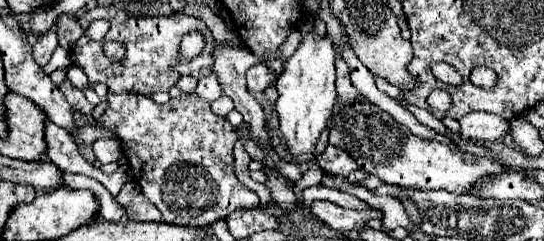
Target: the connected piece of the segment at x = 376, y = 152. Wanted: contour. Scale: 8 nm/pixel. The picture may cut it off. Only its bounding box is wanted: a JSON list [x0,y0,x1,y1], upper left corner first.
[329,102,505,194]

